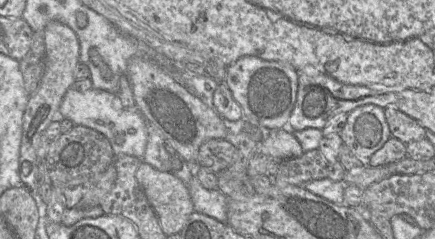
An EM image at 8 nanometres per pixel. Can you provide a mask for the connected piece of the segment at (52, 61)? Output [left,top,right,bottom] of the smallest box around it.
[20,21,80,218]

